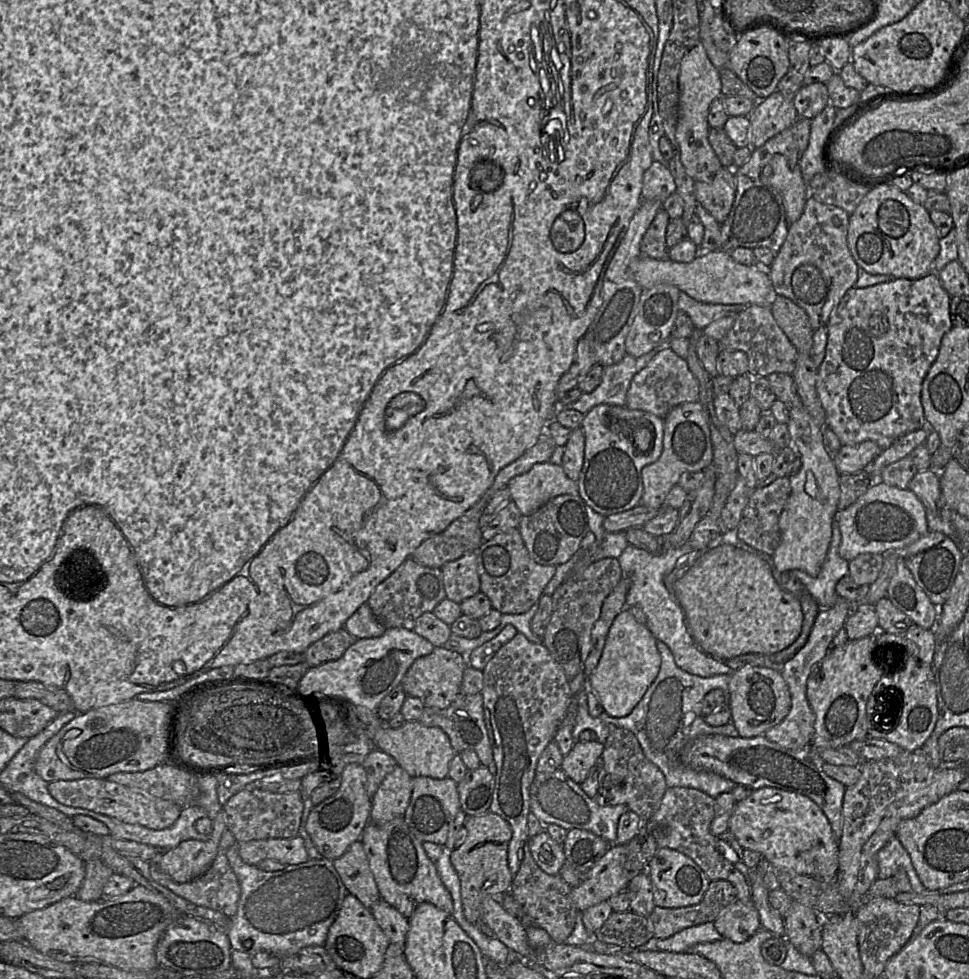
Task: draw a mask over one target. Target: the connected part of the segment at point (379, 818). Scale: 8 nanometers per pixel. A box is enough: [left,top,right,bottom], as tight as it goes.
[370,766,412,824]

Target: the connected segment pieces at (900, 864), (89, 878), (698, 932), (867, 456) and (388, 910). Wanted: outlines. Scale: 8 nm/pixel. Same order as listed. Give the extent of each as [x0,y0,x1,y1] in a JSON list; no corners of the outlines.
[[878,837,925,893],[75,859,113,902],[634,922,723,952],[833,440,881,474],[371,898,409,946]]

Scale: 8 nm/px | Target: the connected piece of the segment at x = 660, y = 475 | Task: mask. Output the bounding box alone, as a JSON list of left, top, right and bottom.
[641,401,713,507]

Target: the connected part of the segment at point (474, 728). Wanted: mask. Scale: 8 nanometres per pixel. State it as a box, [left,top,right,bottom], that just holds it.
[419,692,494,767]

